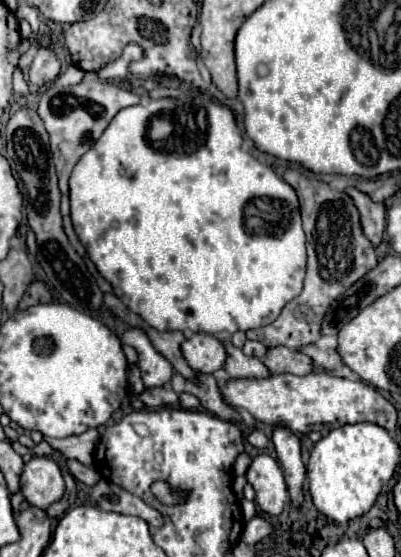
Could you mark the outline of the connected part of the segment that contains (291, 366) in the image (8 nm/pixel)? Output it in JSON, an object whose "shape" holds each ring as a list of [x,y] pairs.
{"shape":[[[274,346],[262,358],[262,364],[270,370],[270,374],[310,374],[312,360],[300,350],[290,350],[286,346]]]}

